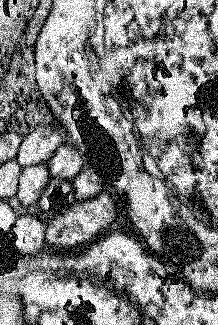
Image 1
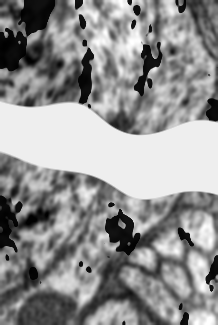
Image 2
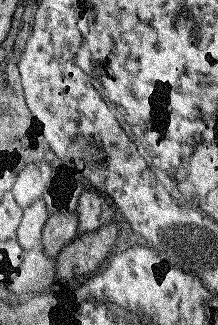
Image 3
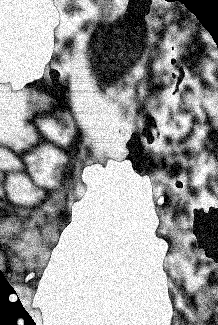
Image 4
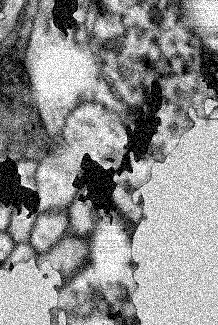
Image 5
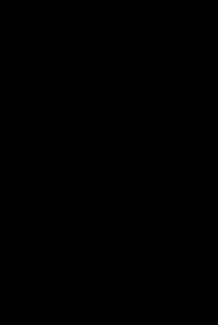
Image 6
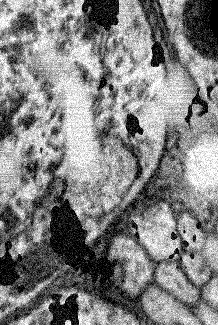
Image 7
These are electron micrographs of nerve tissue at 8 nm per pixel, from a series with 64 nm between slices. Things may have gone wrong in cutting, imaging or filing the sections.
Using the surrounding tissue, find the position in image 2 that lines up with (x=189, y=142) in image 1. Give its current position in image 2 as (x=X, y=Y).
(x=40, y=211)

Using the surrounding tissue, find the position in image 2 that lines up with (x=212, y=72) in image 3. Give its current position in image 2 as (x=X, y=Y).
(x=26, y=91)

